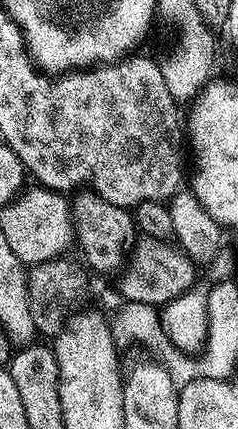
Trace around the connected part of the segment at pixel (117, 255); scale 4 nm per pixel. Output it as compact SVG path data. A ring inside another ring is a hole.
M82 188L73 195L74 232L77 249L82 249L81 257L85 265L95 275L117 275L121 271L136 238L136 227L133 213L125 206L108 204L99 194L89 188Z

